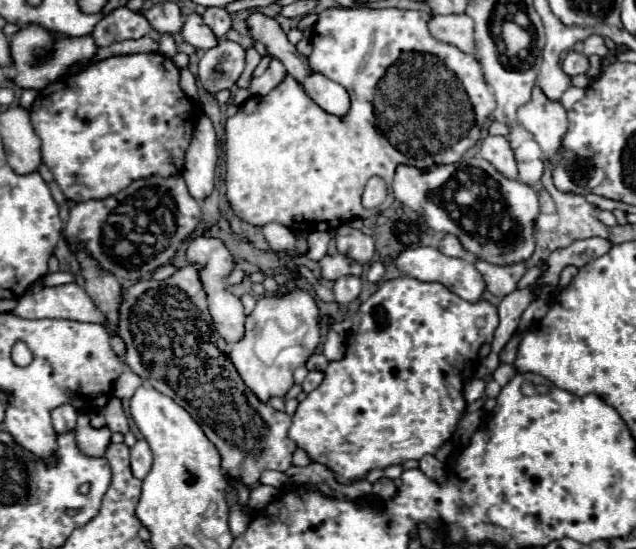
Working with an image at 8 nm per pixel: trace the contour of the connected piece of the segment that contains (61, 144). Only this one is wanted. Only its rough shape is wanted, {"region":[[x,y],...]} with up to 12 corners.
{"region":[[159,52],[43,88],[31,122],[71,202],[181,174],[197,108]]}

